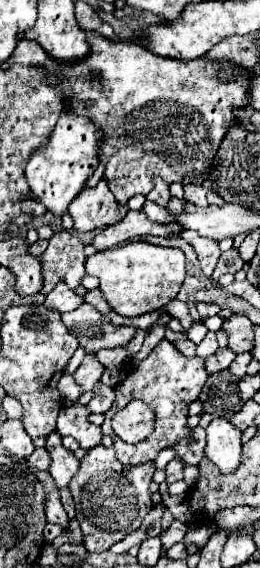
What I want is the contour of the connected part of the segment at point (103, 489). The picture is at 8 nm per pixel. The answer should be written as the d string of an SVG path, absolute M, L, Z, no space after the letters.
M95 446L85 454L85 458L81 460L81 468L69 482L69 490L75 500L75 512L83 532L83 546L87 548L87 552L105 552L115 542L123 540L127 534L135 532L141 526L143 518L153 508L149 492L153 472L153 462L143 462L139 466L123 466L115 456L113 446Z

